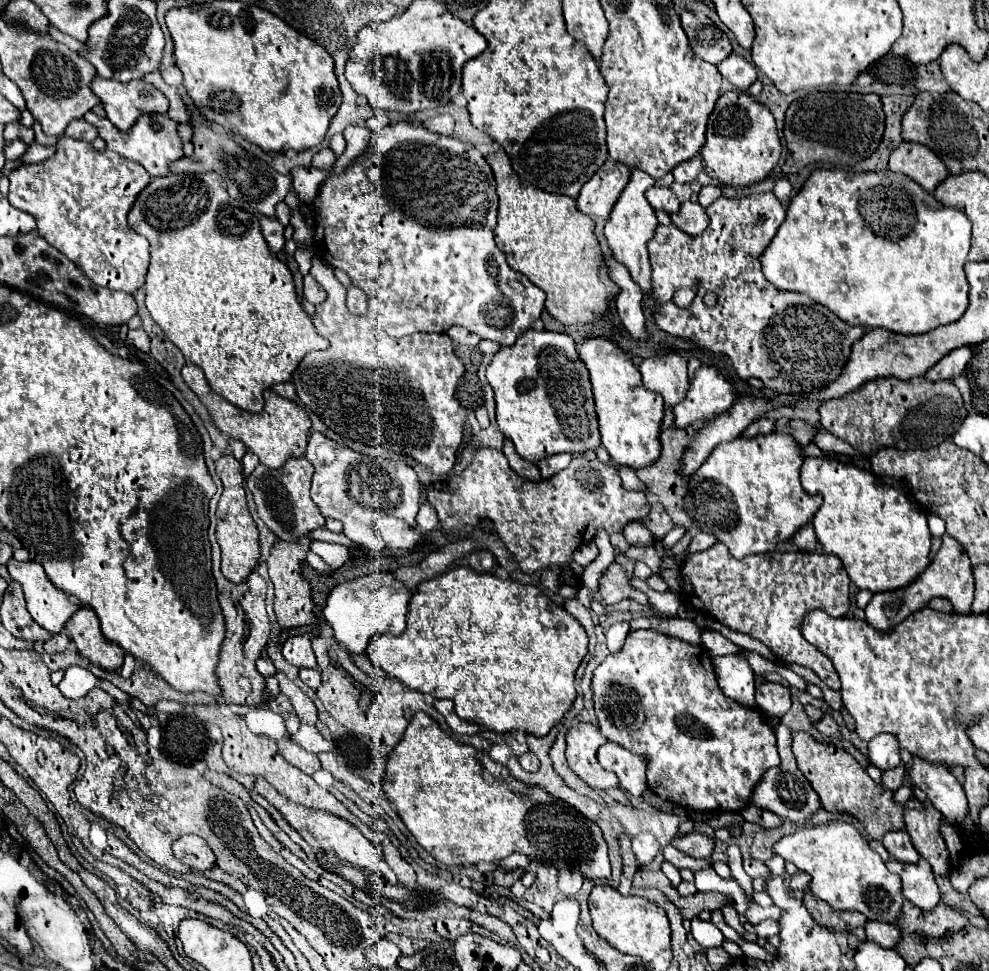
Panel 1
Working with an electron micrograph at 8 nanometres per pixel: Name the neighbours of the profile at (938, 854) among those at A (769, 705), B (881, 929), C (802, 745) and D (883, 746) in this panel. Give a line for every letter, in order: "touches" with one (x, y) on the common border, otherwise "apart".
A: apart
B: apart
C: touches (903, 817)
D: apart

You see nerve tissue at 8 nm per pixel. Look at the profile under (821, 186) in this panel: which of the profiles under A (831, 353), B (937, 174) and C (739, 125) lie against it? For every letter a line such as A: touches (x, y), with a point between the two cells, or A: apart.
A: touches (800, 291)
B: touches (911, 179)
C: apart

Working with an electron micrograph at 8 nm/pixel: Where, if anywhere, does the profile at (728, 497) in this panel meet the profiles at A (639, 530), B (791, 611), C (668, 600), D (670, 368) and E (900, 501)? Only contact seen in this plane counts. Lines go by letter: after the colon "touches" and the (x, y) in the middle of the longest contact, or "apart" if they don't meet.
A: apart
B: touches (746, 555)
C: apart
D: apart
E: touches (807, 491)

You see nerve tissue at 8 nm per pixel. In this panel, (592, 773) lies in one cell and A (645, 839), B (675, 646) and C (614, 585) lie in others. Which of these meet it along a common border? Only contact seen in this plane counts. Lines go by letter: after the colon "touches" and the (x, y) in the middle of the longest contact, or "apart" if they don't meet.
A: apart
B: touches (601, 731)
C: apart

